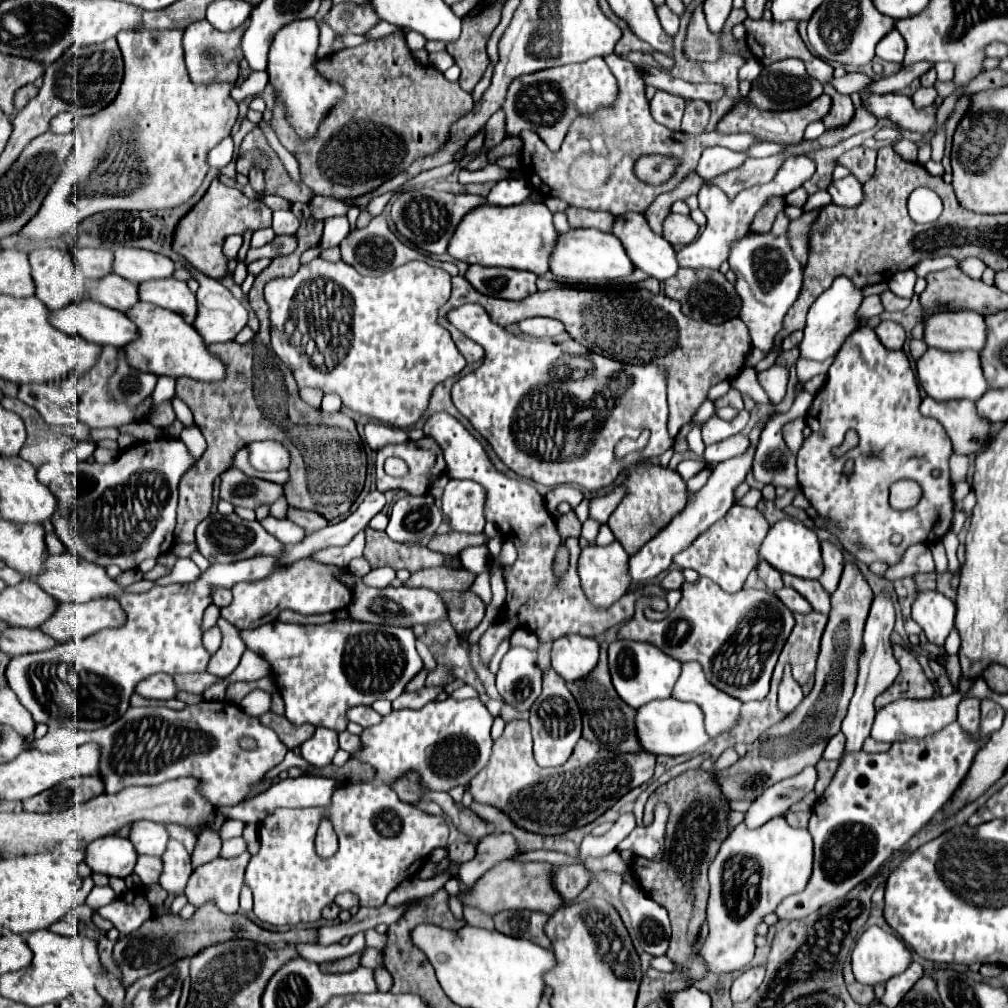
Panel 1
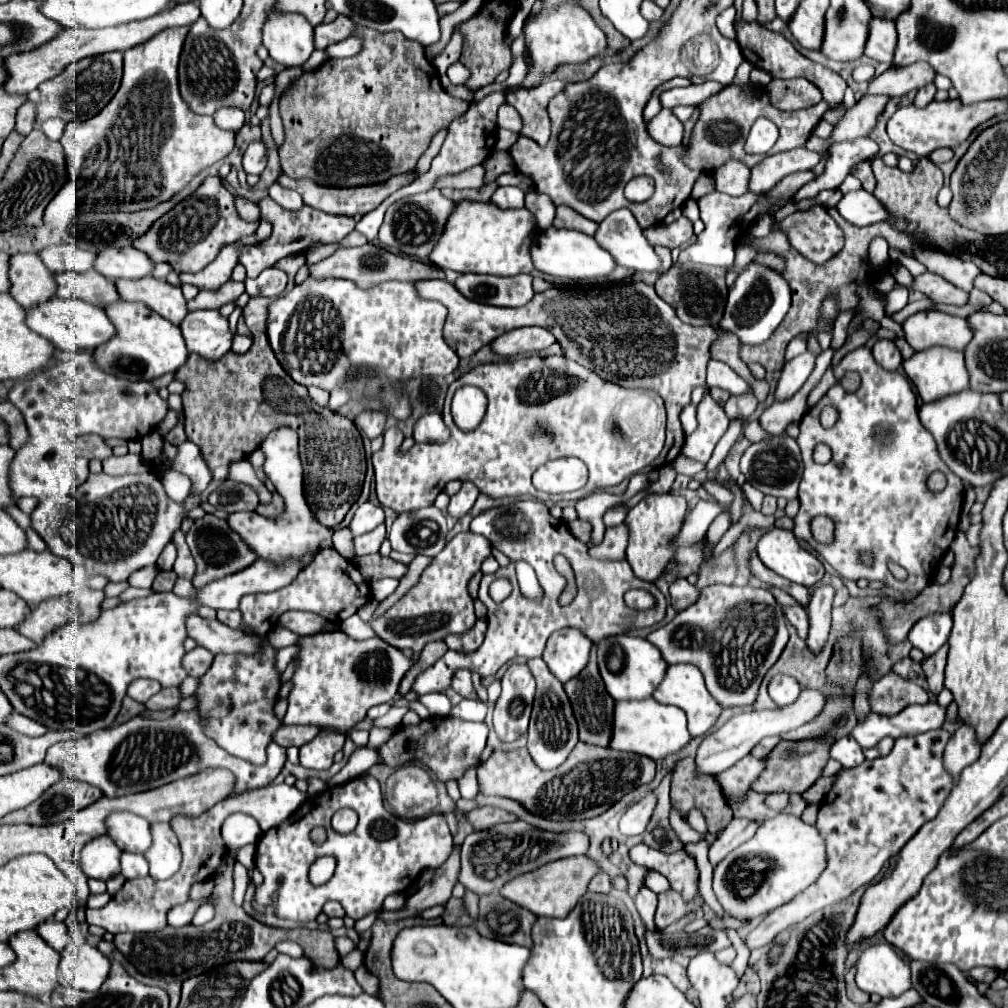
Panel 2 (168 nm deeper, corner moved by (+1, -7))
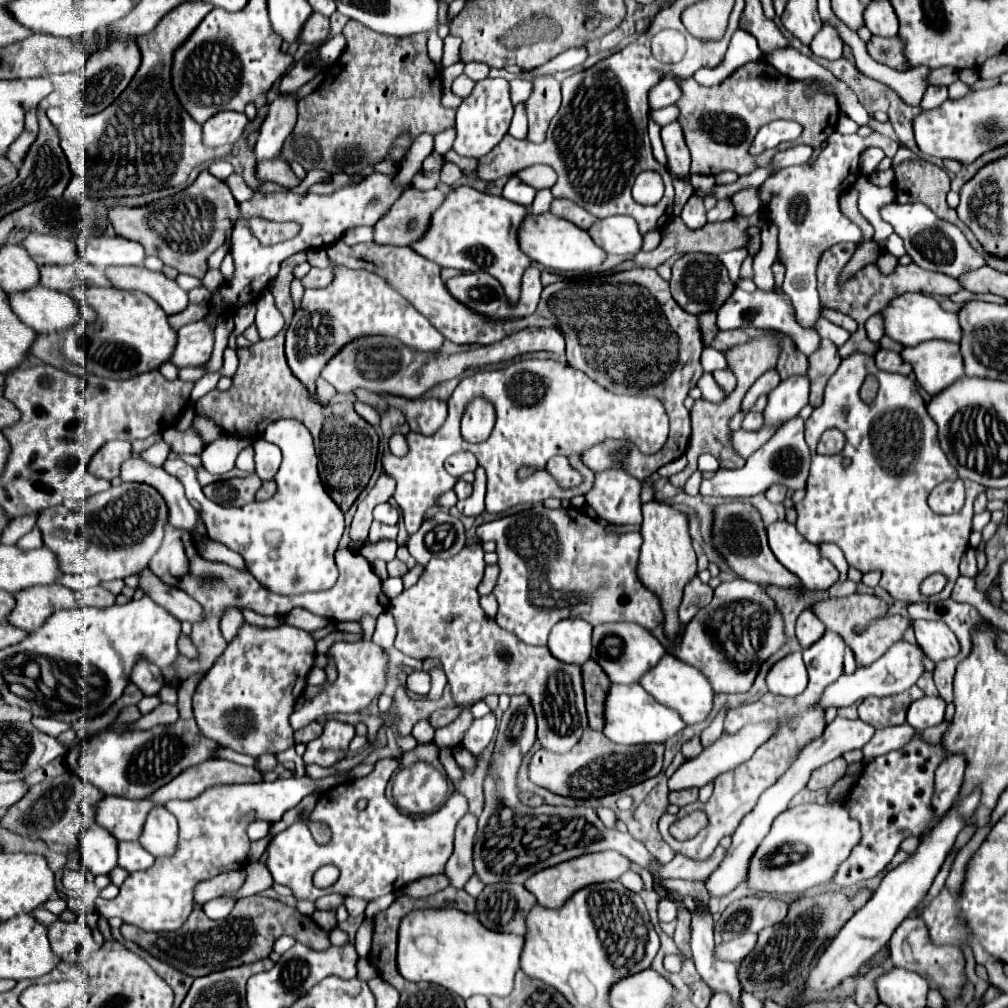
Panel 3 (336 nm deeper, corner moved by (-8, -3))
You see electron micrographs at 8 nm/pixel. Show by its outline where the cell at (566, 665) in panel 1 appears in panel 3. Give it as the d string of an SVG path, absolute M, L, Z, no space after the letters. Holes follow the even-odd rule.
M579 618L561 620L551 630L547 648L557 660L565 664L583 666L591 656L591 632L593 626L587 624L585 620Z

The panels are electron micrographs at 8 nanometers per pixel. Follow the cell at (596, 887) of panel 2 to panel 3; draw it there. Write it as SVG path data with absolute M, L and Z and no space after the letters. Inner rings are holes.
M625 872L621 878L617 878L617 882L621 882L625 888L629 888L629 890L633 890L633 892L641 892L643 890L643 880L641 880L641 876L639 874L635 874L635 872Z

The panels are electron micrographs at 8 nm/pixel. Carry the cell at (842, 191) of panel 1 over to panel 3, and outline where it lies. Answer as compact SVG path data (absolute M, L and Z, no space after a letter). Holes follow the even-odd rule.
M891 202L891 204L885 204L879 210L879 214L885 222L889 222L893 226L895 234L899 234L903 238L907 254L913 258L913 262L925 270L943 272L947 276L959 278L965 272L971 272L971 270L985 264L983 256L979 256L979 252L975 252L971 248L971 244L967 242L963 232L955 224L937 218L925 204Z

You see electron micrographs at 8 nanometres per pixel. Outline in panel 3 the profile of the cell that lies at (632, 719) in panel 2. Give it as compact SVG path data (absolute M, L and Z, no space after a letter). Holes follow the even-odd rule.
M611 686L611 696L607 698L607 720L603 734L617 744L665 744L685 728L677 710L659 704L649 692L639 686Z

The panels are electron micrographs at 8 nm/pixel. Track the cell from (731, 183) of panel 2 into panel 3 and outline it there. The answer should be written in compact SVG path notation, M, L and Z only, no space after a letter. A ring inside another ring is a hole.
M749 186L749 188L743 188L739 190L735 196L733 196L733 202L735 202L735 212L741 214L741 216L751 216L755 214L759 208L761 208L761 202L759 202L759 194L757 194L759 188L755 186Z

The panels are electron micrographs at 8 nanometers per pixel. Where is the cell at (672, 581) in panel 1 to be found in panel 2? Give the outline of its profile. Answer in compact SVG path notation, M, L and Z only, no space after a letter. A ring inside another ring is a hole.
M680 578L670 586L670 604L676 612L694 604L698 600L698 596L700 596L700 590L694 588L686 578Z

